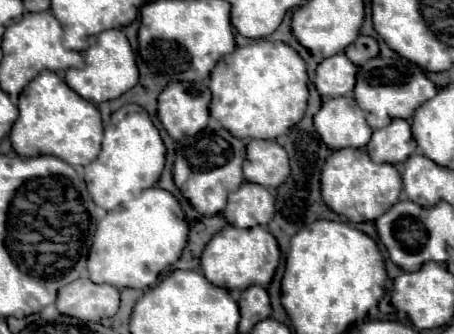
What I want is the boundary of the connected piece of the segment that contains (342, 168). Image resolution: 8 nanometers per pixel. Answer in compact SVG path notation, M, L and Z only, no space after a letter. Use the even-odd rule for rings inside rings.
M340 149L334 151L322 169L322 199L324 203L338 215L348 217L352 223L374 221L378 219L390 205L398 201L402 191L402 177L394 165L378 165L370 161L364 149Z

